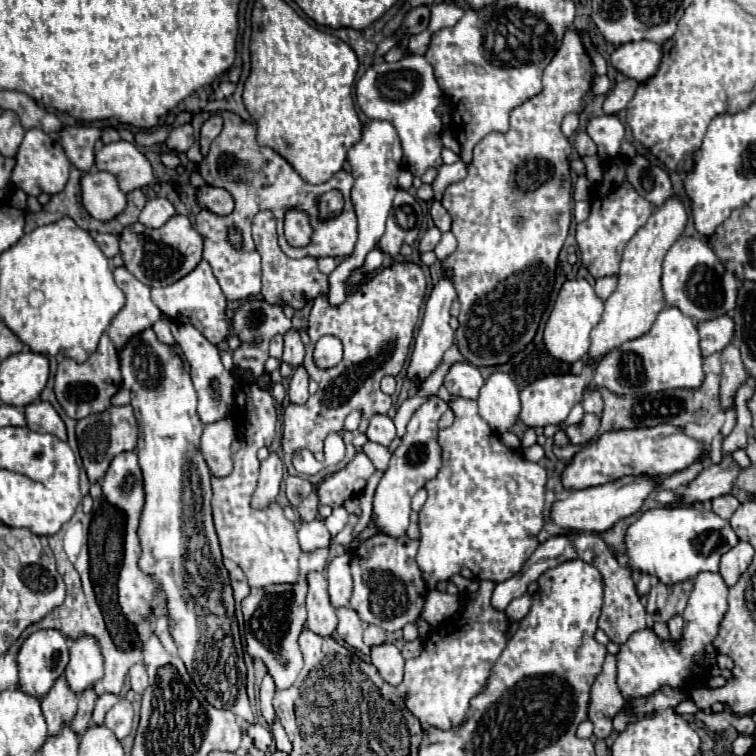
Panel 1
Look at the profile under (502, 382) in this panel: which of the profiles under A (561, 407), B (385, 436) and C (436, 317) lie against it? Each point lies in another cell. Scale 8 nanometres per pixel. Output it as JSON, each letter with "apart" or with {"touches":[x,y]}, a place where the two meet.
{"A":{"touches":[520,404]},"B":"apart","C":"apart"}

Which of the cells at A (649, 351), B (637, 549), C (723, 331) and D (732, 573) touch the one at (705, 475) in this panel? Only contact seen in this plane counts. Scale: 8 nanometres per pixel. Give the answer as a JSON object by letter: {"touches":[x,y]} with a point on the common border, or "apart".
{"A":"apart","B":{"touches":[689,504]},"C":"apart","D":"apart"}

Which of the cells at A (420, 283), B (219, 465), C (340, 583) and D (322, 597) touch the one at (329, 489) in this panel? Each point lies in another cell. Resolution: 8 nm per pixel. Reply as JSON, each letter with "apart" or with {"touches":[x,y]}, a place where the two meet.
{"A":{"touches":[347,463]},"B":"apart","C":"apart","D":"apart"}

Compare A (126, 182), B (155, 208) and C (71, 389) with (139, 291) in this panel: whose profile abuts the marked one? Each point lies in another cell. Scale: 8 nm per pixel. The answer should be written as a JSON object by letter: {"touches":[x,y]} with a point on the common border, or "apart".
{"A":"apart","B":"apart","C":{"touches":[112,341]}}

